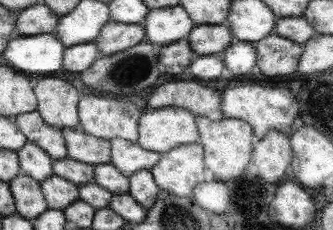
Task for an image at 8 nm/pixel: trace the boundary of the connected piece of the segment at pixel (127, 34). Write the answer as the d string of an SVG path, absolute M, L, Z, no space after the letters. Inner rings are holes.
M110 20L107 25L101 29L100 36L94 43L100 55L109 56L131 49L139 45L147 36L147 31L141 24L121 24Z

